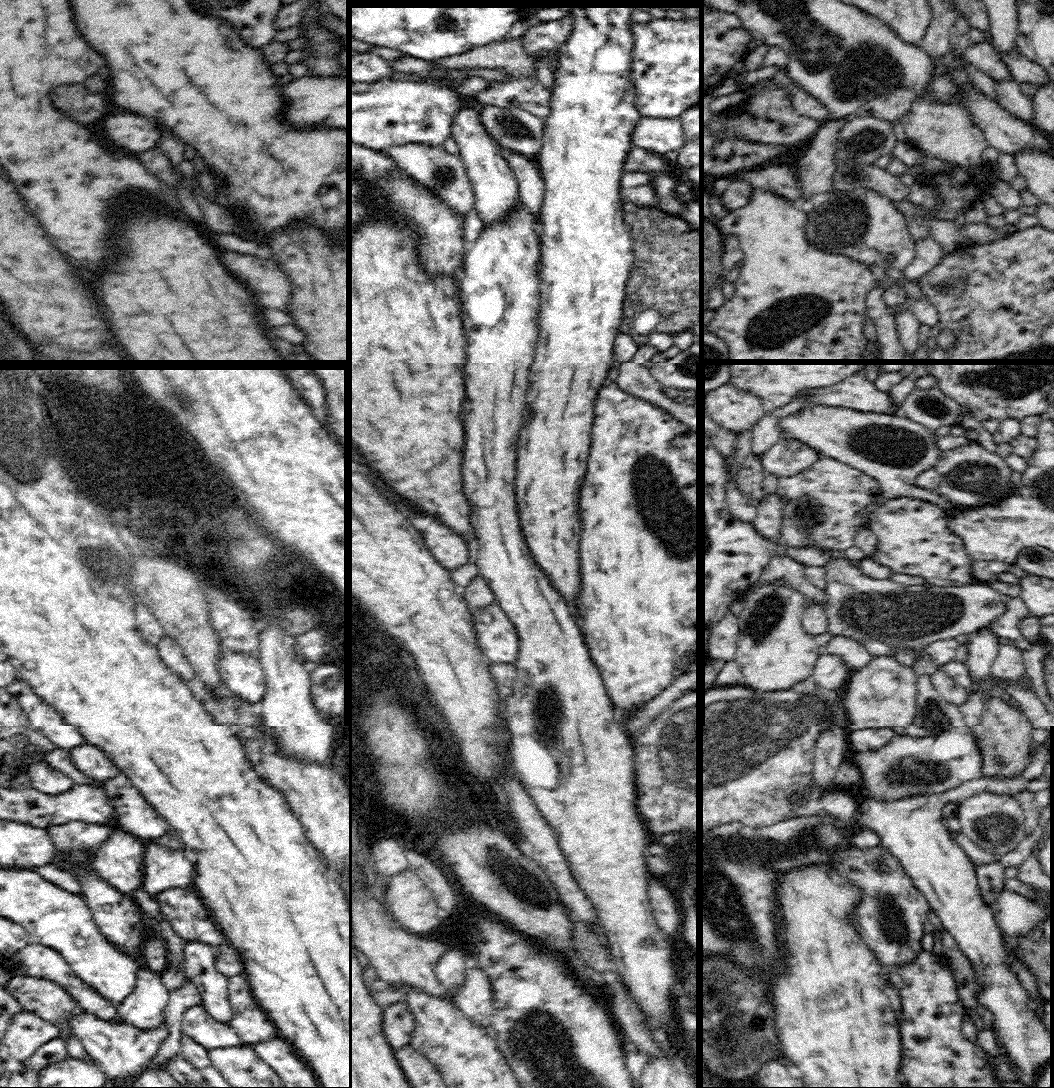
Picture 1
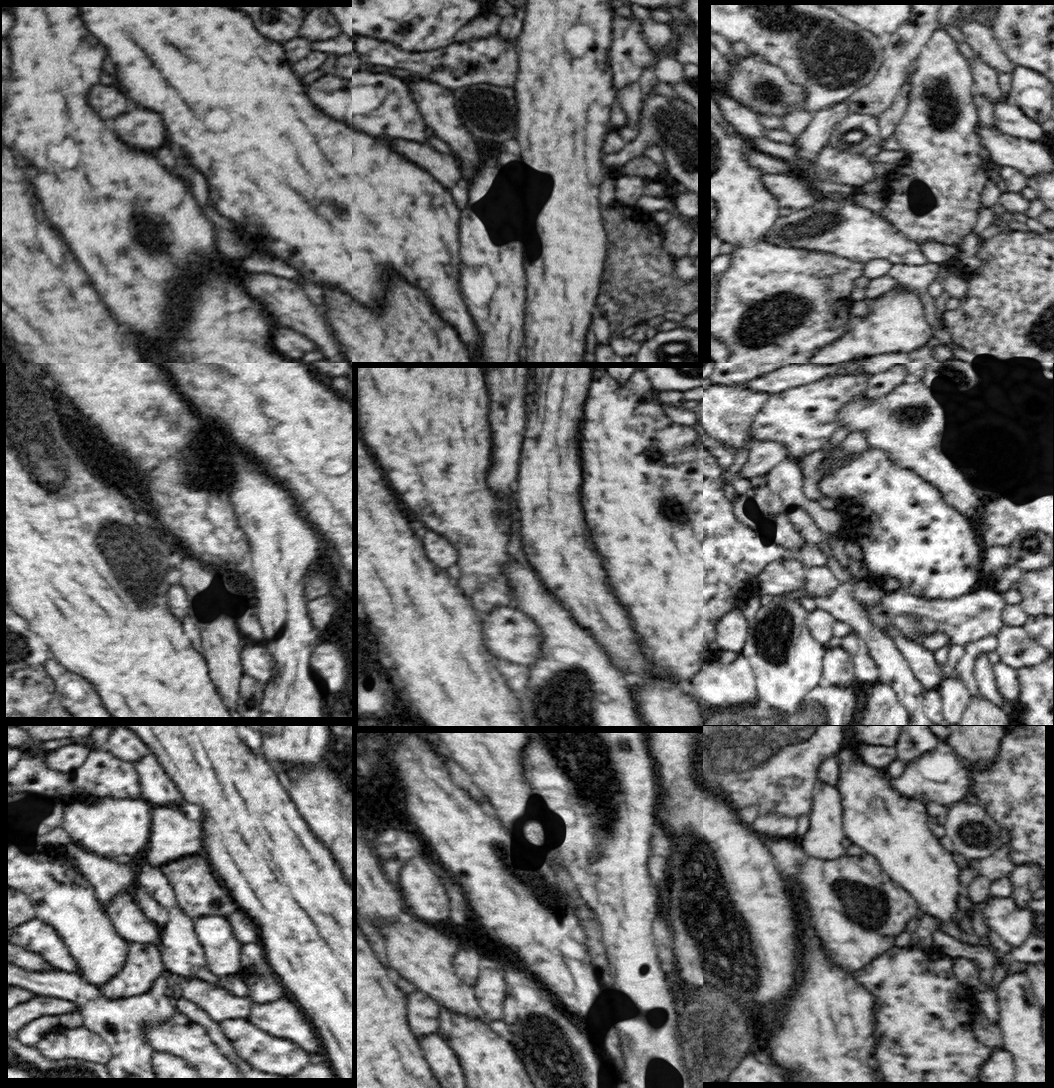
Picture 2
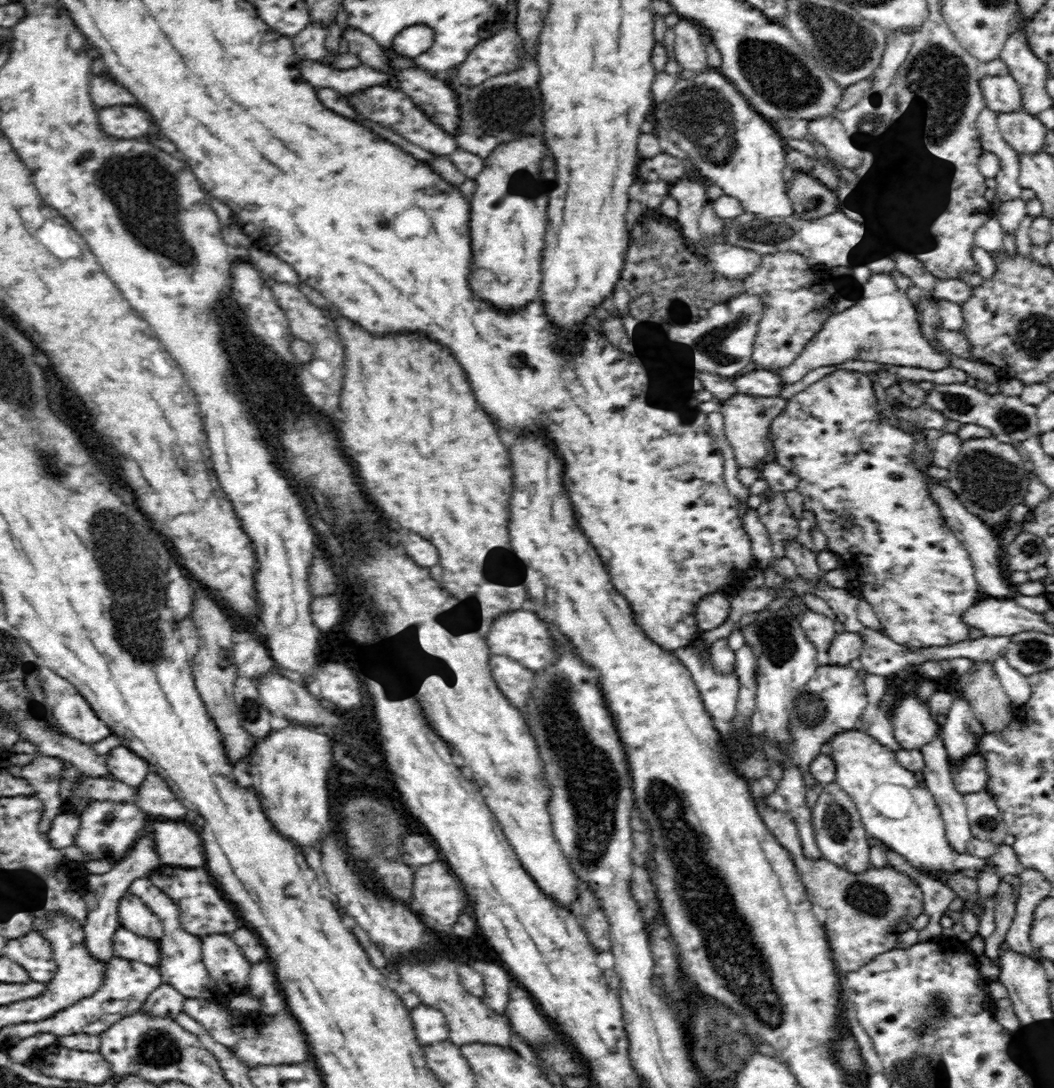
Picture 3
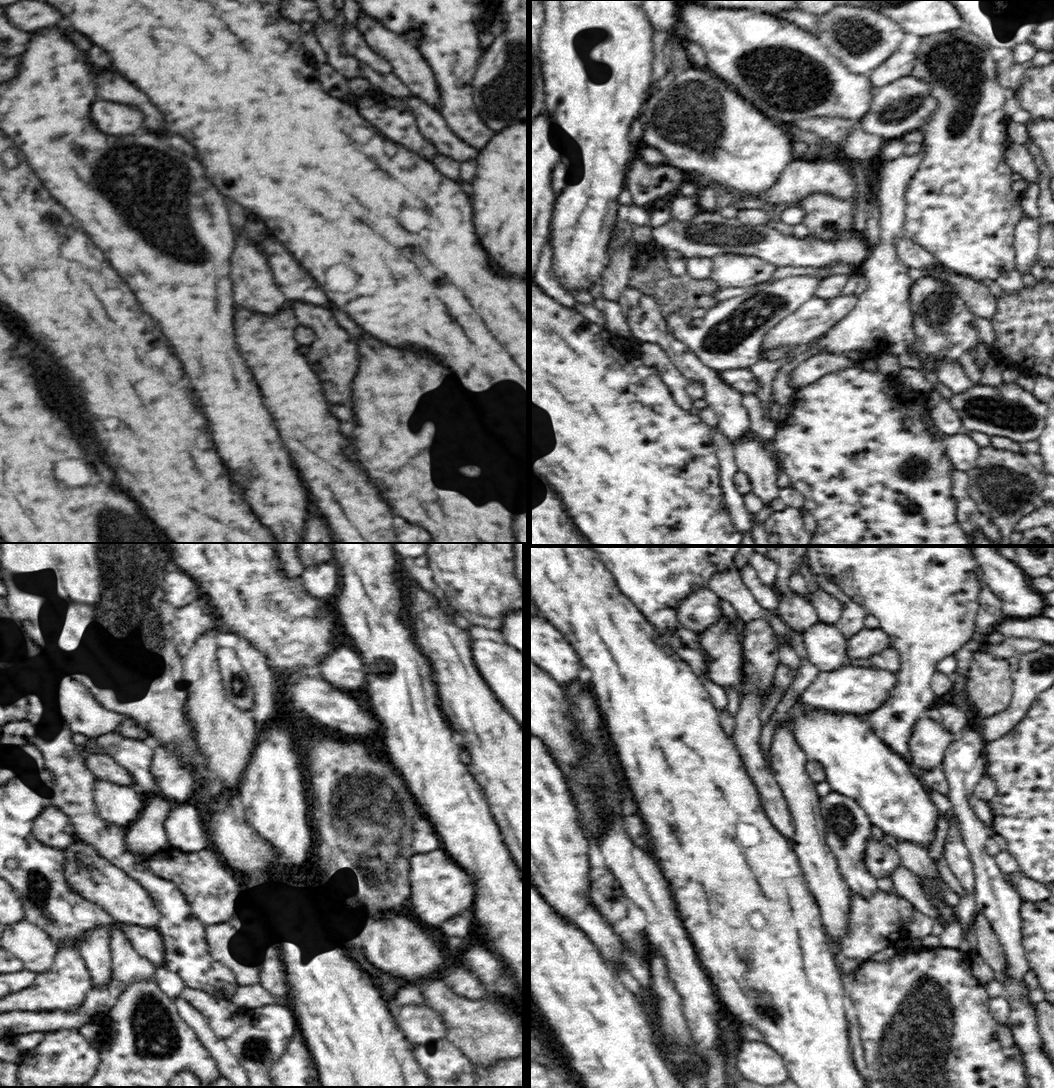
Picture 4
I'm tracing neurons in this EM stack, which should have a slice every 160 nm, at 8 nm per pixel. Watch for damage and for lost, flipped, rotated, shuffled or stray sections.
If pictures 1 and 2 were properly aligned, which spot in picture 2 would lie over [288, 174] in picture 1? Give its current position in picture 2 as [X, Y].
[295, 187]

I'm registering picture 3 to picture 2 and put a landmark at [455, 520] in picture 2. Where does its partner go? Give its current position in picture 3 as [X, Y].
[443, 516]

